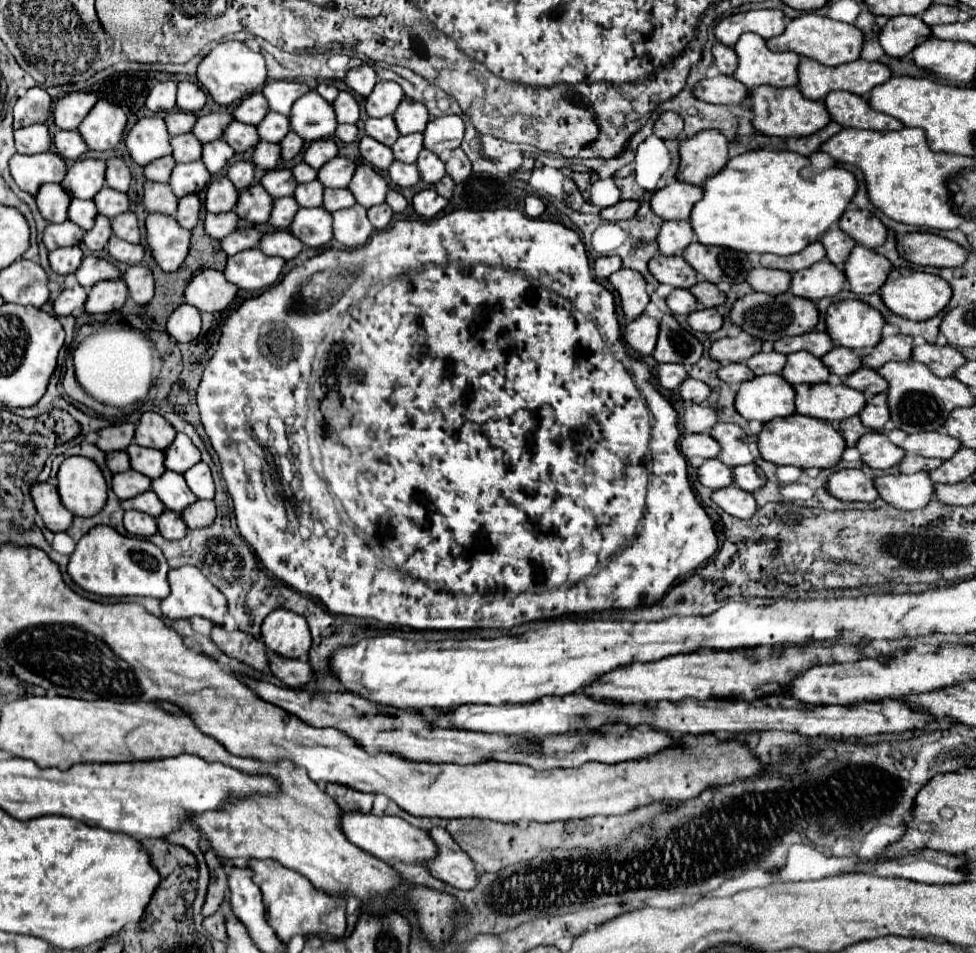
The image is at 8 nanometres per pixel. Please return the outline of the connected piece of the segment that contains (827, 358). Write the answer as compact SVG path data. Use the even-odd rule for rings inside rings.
M836 345L832 351L828 351L822 357L822 363L828 367L830 373L834 373L838 377L848 377L850 373L854 373L862 367L862 357L856 355L852 349Z

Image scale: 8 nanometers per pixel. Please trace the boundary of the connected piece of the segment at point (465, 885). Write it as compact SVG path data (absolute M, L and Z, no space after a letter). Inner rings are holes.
M432 829L430 837L438 845L438 857L428 861L428 869L434 877L456 889L474 889L478 885L478 869L474 861L464 853L446 829Z

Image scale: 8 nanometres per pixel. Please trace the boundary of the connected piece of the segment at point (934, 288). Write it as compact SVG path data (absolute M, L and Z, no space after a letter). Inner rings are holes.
M902 267L902 269L892 269L892 273L888 275L886 283L880 289L880 295L886 303L886 307L890 311L894 311L896 315L902 315L912 321L926 321L926 319L938 315L948 305L948 301L952 299L952 287L938 275Z

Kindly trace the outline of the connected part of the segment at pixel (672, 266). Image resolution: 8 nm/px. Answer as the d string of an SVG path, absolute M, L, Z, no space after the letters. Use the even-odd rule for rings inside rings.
M658 253L656 257L650 259L648 267L650 267L650 273L660 283L668 283L682 289L690 289L698 283L698 275L694 273L694 269L690 269L690 265L686 265L686 261L682 261L682 257L676 257L676 255L666 257Z

